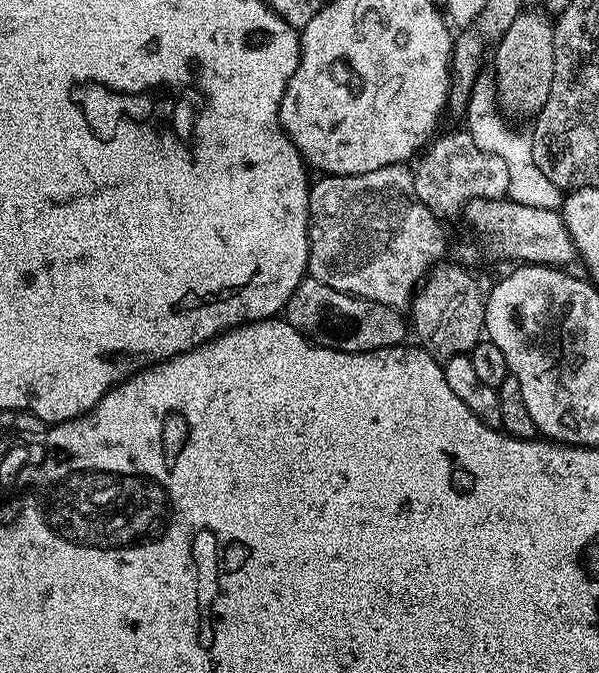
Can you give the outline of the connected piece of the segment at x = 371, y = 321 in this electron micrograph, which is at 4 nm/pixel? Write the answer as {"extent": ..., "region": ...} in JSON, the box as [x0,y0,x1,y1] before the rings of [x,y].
{"extent":[286,278,410,352],"region":[[[305,278],[294,290],[286,309],[286,319],[298,331],[313,341],[343,352],[375,352],[378,348],[394,348],[405,343],[410,336],[410,324],[404,321],[403,311],[382,302],[363,300],[334,290],[322,282]]]}

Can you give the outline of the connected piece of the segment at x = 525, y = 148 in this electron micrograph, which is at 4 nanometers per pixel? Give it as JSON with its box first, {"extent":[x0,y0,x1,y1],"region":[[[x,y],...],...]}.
{"extent":[466,74,565,209],"region":[[[481,74],[472,84],[472,93],[468,97],[468,124],[466,131],[472,135],[484,150],[498,154],[506,162],[506,170],[510,170],[510,186],[508,191],[511,199],[522,206],[538,206],[539,208],[559,209],[563,205],[565,193],[534,162],[532,142],[527,135],[515,132],[502,115],[501,105],[498,103],[496,81],[491,75]]]}

